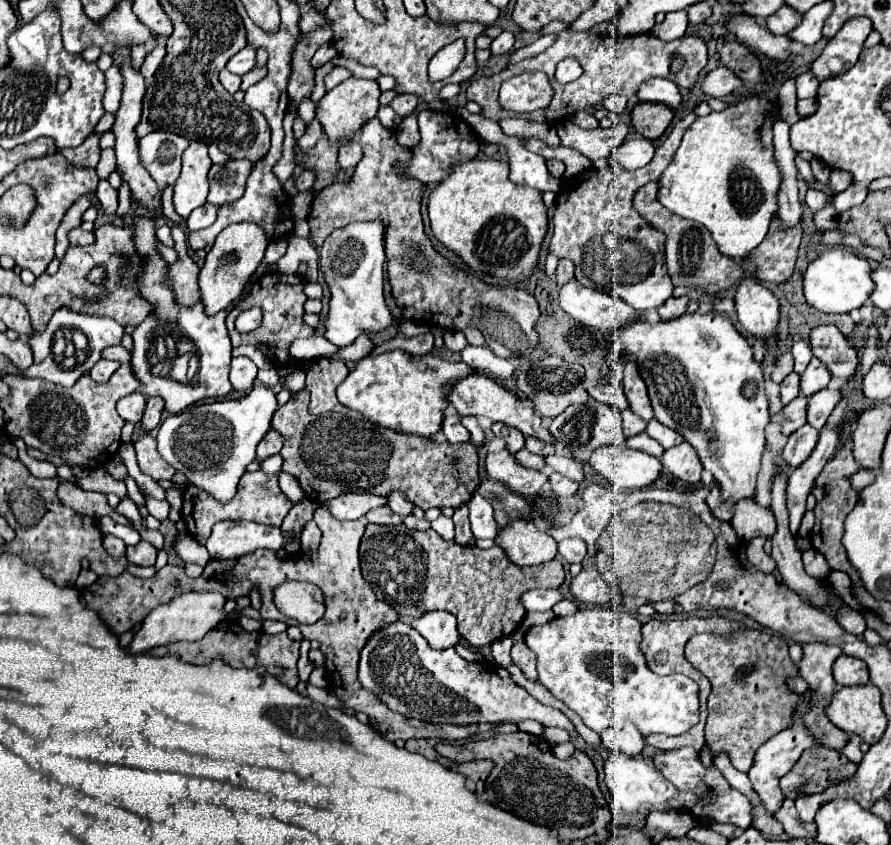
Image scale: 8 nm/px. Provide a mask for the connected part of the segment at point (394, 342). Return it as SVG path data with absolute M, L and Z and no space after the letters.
M424 332L424 334L418 334L414 338L392 338L376 346L368 356L397 348L408 350L410 354L428 354L434 350L434 336L432 336L432 332Z

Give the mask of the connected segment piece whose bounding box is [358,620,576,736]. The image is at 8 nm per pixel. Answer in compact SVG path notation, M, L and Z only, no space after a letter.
M396 622L390 624L384 632L376 632L364 646L360 654L360 670L358 670L358 680L362 682L364 688L370 692L376 692L380 700L388 704L394 712L400 712L404 716L414 716L420 720L428 720L434 724L502 724L502 722L520 722L526 718L538 720L546 726L560 726L570 732L570 736L576 736L574 724L556 708L540 704L536 698L532 698L522 686L512 682L510 674L506 668L494 664L494 662L466 662L456 654L454 648L446 650L434 650L428 646L428 642L408 624Z

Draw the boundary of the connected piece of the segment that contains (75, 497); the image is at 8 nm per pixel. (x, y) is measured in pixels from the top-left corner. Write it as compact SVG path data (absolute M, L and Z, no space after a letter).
M62 482L60 490L58 490L58 496L66 506L74 508L82 516L100 518L107 515L114 518L116 522L120 522L120 524L126 524L126 526L130 524L128 518L124 518L122 514L118 514L115 509L109 506L106 495L100 494L100 492L86 492L78 486Z

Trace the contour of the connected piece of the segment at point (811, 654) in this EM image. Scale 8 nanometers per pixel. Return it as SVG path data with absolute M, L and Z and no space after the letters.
M804 644L802 646L804 656L798 664L800 676L810 684L814 690L812 694L806 694L806 704L800 704L798 710L808 710L810 702L816 702L820 698L830 698L834 694L834 678L832 678L832 664L842 654L840 646L830 644Z

